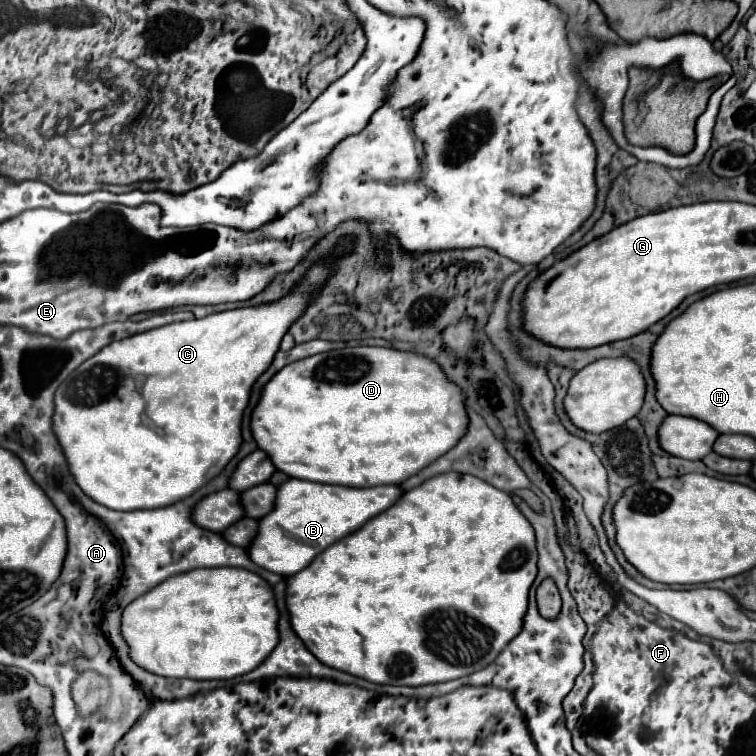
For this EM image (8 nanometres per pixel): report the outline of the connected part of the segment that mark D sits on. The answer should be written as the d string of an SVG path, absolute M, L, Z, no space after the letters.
M356 346L356 348L340 348L340 350L330 350L324 354L316 354L312 358L304 358L300 362L284 366L262 390L262 398L258 406L252 412L252 434L258 446L268 452L272 458L274 466L282 470L284 474L292 478L302 478L302 480L312 480L312 482L322 482L322 484L344 484L344 486L356 486L356 488L368 488L368 486L380 486L380 484L402 484L410 476L418 474L432 462L436 462L440 456L444 456L448 450L452 450L468 432L468 412L466 412L466 394L464 390L452 382L442 366L418 352L406 352L398 348L378 348L378 346Z

